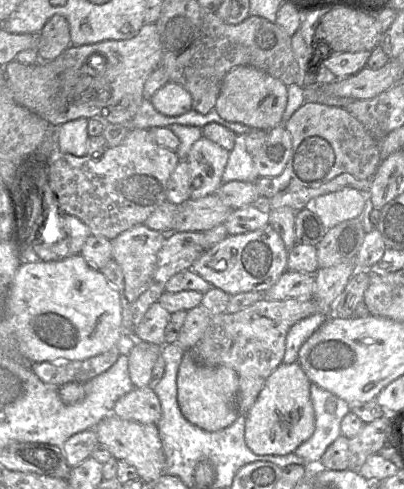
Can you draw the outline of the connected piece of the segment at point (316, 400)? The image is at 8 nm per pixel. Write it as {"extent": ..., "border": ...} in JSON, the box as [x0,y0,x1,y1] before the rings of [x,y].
{"extent":[294,383,351,464],"border":[[[314,383],[310,386],[310,397],[315,413],[315,430],[294,454],[308,464],[319,464],[328,446],[341,435],[341,421],[351,411],[345,400]]]}

